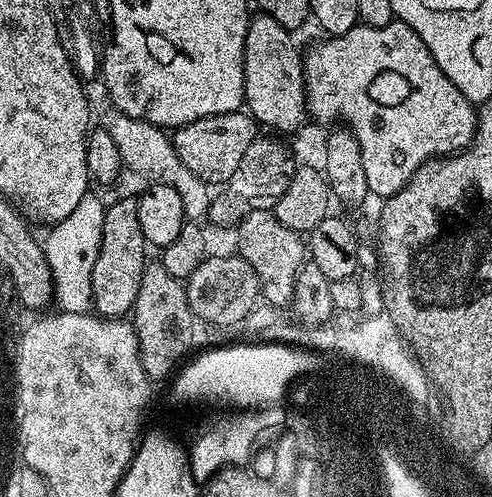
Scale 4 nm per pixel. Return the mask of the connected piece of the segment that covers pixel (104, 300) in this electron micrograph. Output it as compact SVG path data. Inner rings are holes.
M118 199L107 206L104 233L100 237L100 253L92 265L93 310L103 317L126 317L133 312L134 302L140 292L141 277L148 264L148 244L144 229L140 229L138 200Z

